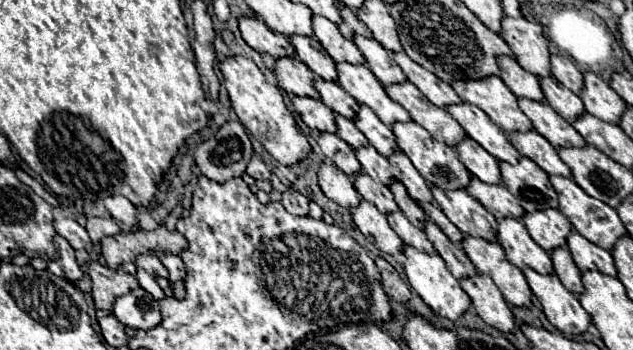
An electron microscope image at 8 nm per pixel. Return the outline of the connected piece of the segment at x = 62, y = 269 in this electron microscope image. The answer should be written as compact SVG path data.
M59 234L53 238L53 242L55 242L59 254L61 254L61 258L49 262L49 264L47 264L47 270L49 270L51 274L61 276L61 278L67 278L67 280L71 280L71 282L79 280L79 278L83 276L83 272L81 272L77 260L75 260L75 250L73 250L73 248L69 246L69 242L67 242L63 236L59 236Z

